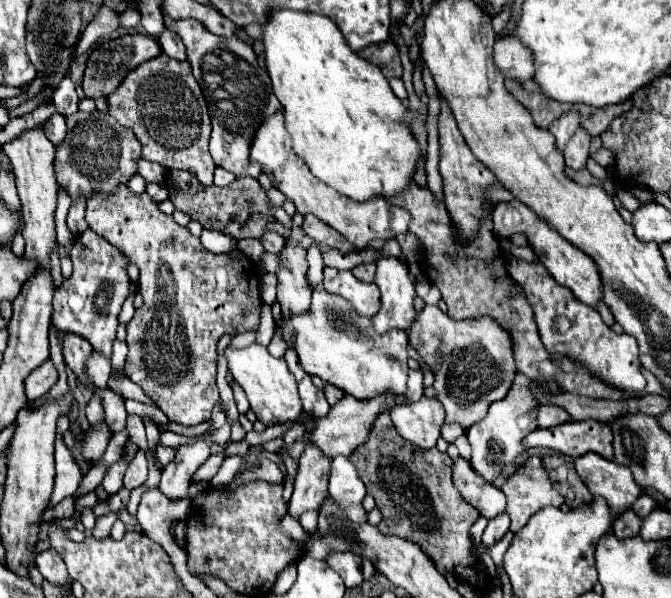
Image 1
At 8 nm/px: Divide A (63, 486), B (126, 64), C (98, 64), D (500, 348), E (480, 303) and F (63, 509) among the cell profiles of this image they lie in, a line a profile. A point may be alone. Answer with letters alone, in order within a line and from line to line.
A
B C
D
E
F

